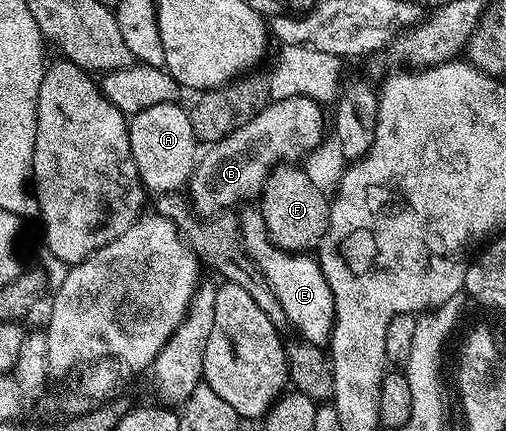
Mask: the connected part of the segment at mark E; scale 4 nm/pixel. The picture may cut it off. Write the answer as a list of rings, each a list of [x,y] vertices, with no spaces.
[[[254,205],[241,208],[238,215],[238,234],[246,256],[258,266],[272,293],[276,293],[276,301],[280,301],[280,309],[284,309],[290,327],[298,327],[299,333],[302,334],[299,336],[305,342],[325,348],[329,344],[334,324],[334,302],[332,289],[328,289],[328,281],[320,269],[317,258],[310,253],[285,251],[272,243],[268,237],[268,229],[264,225],[262,212]]]

